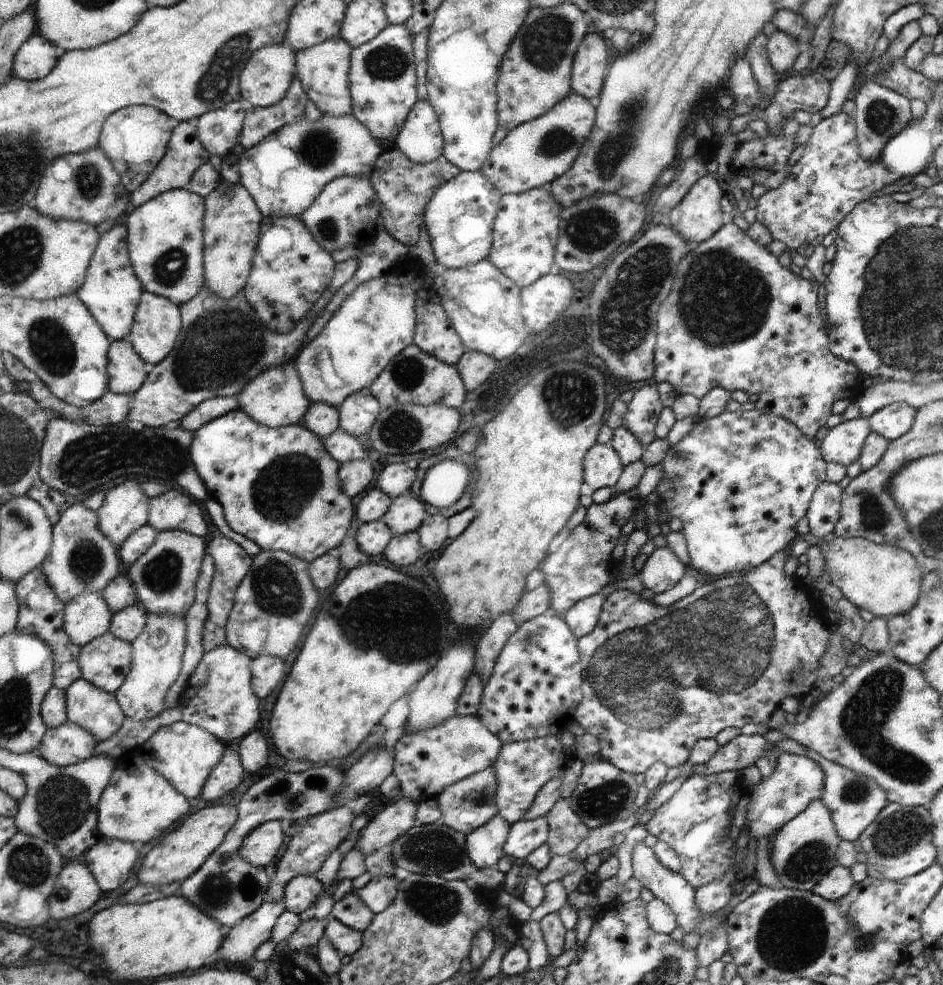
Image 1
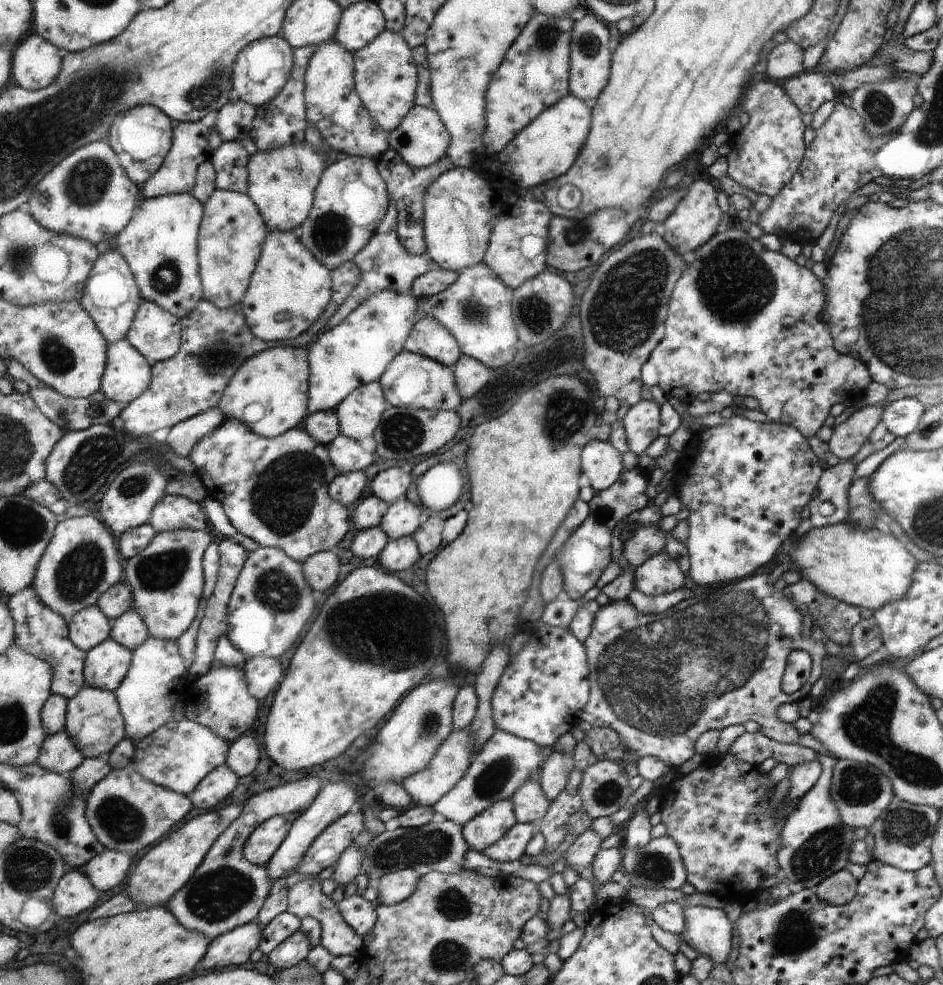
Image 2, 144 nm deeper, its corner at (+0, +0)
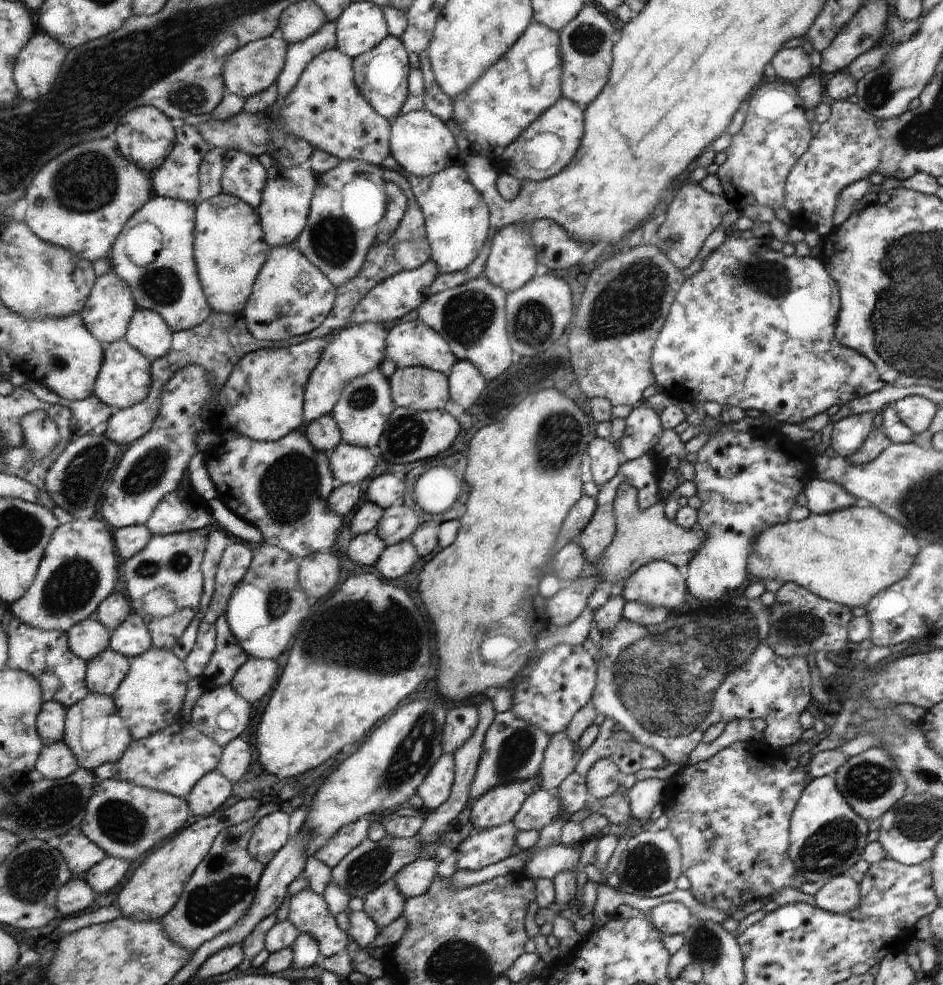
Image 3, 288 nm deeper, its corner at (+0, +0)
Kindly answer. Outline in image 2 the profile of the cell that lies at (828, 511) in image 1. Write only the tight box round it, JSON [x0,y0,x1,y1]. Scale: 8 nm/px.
[809,462,855,530]

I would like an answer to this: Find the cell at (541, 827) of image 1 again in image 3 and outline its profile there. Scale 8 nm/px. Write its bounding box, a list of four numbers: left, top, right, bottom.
[459,822,519,872]

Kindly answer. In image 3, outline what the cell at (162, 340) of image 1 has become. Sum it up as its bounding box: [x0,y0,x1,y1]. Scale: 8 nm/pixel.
[125,308,175,360]

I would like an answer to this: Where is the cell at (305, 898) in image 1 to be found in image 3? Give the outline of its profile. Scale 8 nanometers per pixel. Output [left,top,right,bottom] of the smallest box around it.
[289,888,351,958]

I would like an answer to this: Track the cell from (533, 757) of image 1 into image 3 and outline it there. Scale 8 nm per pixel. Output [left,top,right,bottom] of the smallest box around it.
[513,788,561,832]

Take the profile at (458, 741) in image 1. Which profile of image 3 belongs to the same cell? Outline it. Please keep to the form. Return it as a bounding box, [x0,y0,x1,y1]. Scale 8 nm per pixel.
[417,752,457,812]

